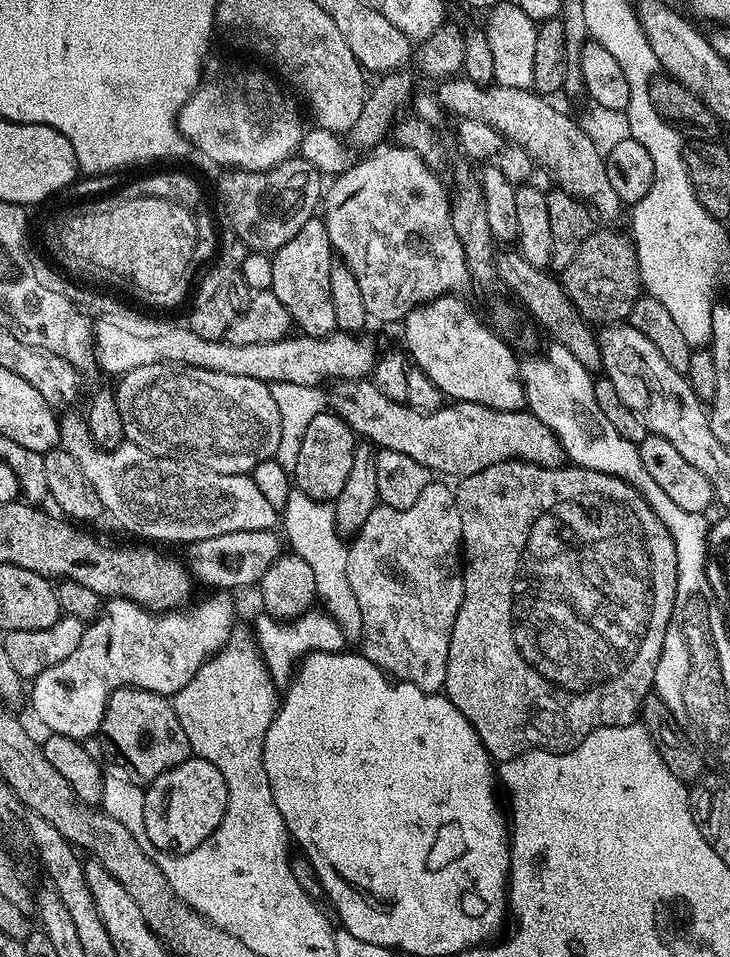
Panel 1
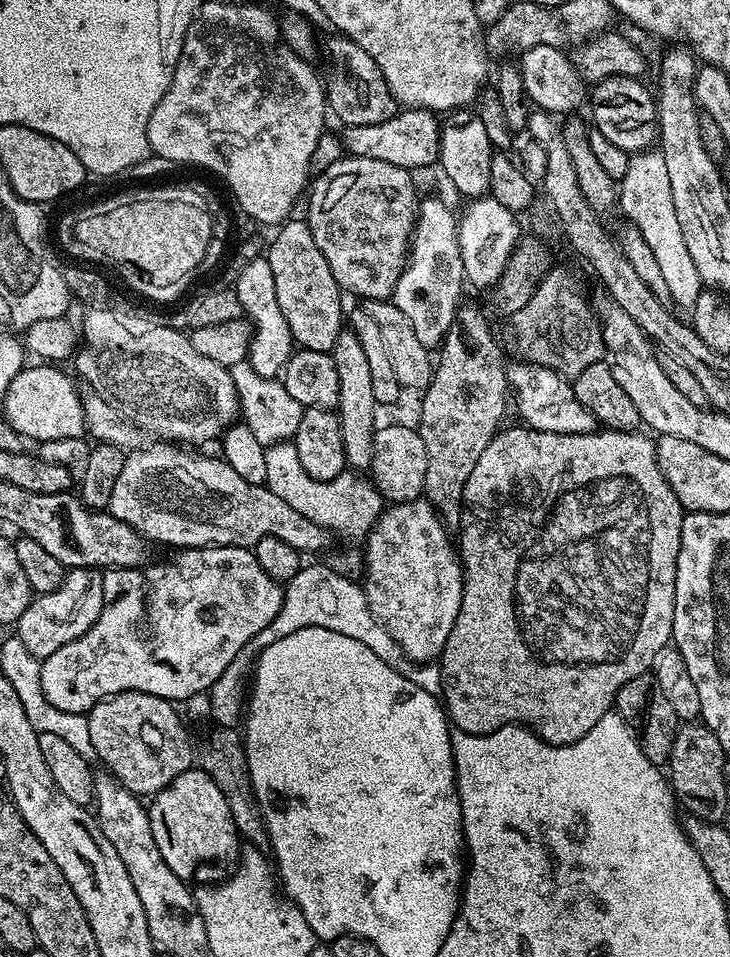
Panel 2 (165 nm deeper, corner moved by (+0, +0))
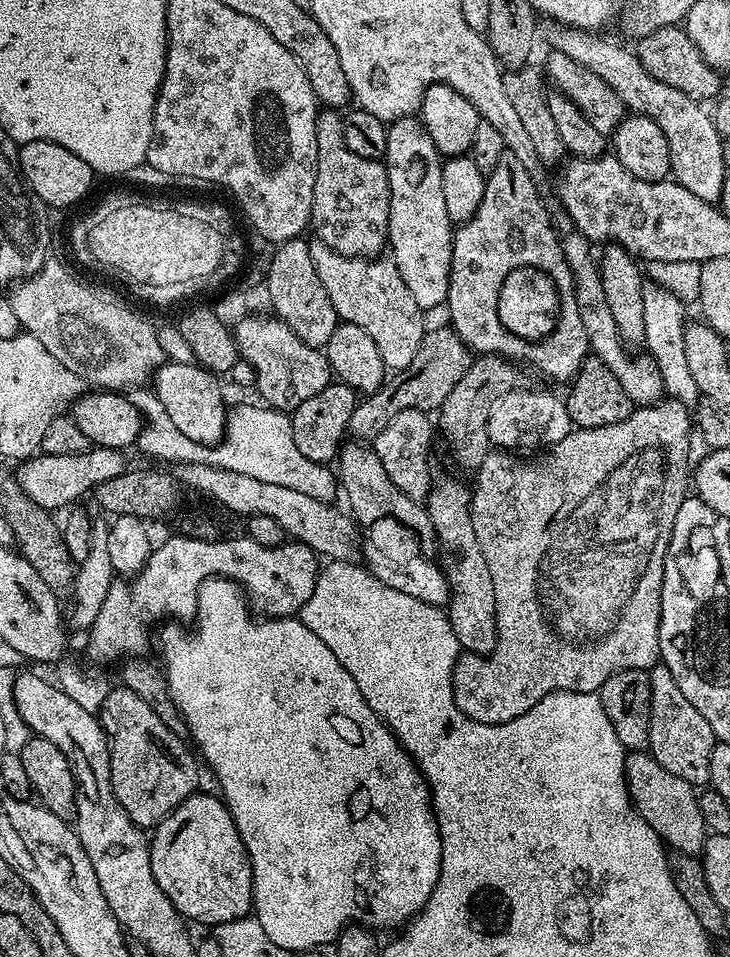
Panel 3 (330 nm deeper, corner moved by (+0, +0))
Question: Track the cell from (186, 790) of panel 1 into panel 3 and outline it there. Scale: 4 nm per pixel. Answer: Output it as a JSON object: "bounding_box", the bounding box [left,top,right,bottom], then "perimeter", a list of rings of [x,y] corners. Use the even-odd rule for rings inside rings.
{"bounding_box":[150,790,253,926],"perimeter":[[[204,790],[197,791],[186,797],[161,824],[156,825],[150,836],[150,866],[158,886],[162,886],[162,894],[166,894],[185,921],[193,925],[215,926],[243,920],[253,911],[252,863],[234,818],[219,795],[207,796]]]}

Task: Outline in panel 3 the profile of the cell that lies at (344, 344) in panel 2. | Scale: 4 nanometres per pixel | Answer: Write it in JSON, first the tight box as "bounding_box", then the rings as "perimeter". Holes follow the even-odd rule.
{"bounding_box":[338,442,438,553],"perimeter":[[[364,442],[355,443],[345,443],[338,453],[338,465],[340,464],[338,484],[342,489],[342,496],[344,494],[348,499],[347,507],[350,509],[352,519],[357,525],[371,526],[374,522],[378,522],[378,518],[393,516],[416,536],[425,553],[435,553],[438,545],[427,507],[423,503],[406,498],[406,494],[402,494],[402,490],[398,490],[394,482],[390,482],[390,474],[386,474],[386,466],[382,466],[382,458],[378,458],[375,447]]]}

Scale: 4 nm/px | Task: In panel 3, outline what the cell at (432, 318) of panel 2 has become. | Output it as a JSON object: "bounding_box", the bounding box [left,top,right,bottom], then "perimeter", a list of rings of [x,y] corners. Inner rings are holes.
{"bounding_box":[382,116,454,310],"perimeter":[[[416,116],[393,120],[387,125],[387,130],[388,145],[382,157],[390,182],[387,247],[414,302],[418,302],[422,309],[431,310],[447,301],[452,281],[454,225],[450,214],[446,214],[446,201],[442,195],[442,157],[434,146],[434,138],[430,138]]]}

